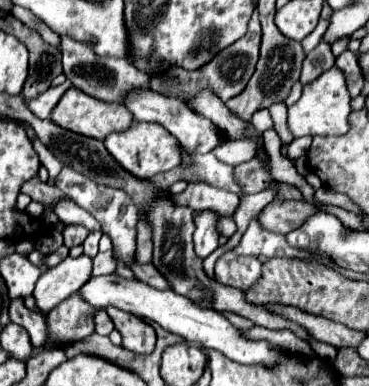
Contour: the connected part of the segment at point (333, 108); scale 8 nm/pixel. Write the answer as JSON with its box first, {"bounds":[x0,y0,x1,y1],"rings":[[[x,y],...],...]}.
{"bounds":[289,67,351,137],"rings":[[[331,67],[319,77],[319,81],[305,85],[301,99],[289,107],[289,129],[293,137],[345,135],[349,131],[349,113],[351,113],[351,95],[343,81],[343,71]]]}

